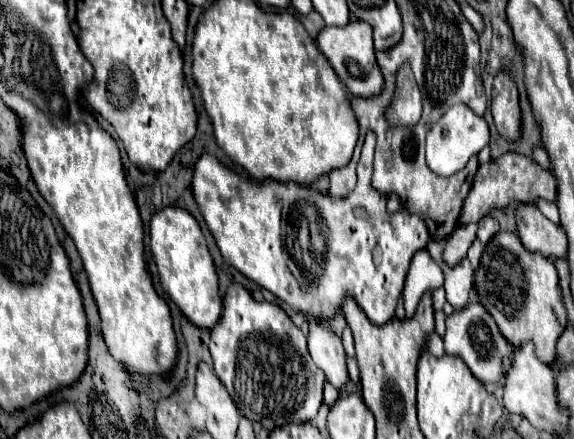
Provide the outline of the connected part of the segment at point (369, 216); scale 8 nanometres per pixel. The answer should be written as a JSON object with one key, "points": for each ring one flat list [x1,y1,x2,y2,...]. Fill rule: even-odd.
{"points":[[368,133,366,135,366,141,364,141,364,147,362,147,362,157,360,157,360,161,358,161,358,185,356,185,356,189,354,189,348,197,344,197,344,199,340,199,340,201,336,201,332,195,328,195,328,193,316,193,314,189,310,189,310,187,304,187,304,185,296,185,296,183,278,183,278,181,262,181,262,183,258,183,258,181,244,181,240,175,236,175,234,171,228,171,216,157,212,157,212,155,208,155,208,153,204,153,200,159,198,159,198,163,196,163,196,169,194,169,194,181,192,181,192,191,194,191,194,199,196,199,196,203,198,203,198,207,200,207,200,211,202,211,202,215,204,215,204,219,206,219,206,225,210,227,210,231,212,231,212,235,214,235,214,239,216,239,216,245,218,245,218,249,220,249,220,253,222,253,222,257,226,259,226,263,230,263,232,267,236,267,242,275,246,275,248,279,252,279,254,283,258,283,260,287,264,287,264,289,268,289,272,295,276,295,280,301,284,301,286,305,290,305,294,311,298,311,298,313,304,313,306,317,314,317,316,321,330,321,340,309,342,309,342,303,344,303,344,299,346,299,346,295,350,295,350,297,354,297,356,299,356,303,364,309,364,313,366,313,366,317,374,323,374,325,384,325,384,323,388,323,392,317,394,317,394,309,396,309,396,303,398,303,398,297,400,297,400,291,402,291,402,287,404,287,404,279,406,279,406,273,408,273,408,267,410,267,410,261,412,261,412,257,414,257,414,253,416,251,420,251,420,249,426,249,426,243,430,241,430,233,428,233,428,229,426,229,426,225,424,225,424,221,420,221,420,217,416,217,414,213,406,213,406,209,401,207,396,211,396,213,388,213,387,210,387,197,382,195,382,193,378,193,378,191,372,191,372,187,370,187,370,173,372,173,372,159,374,159,374,145,376,145,376,137,374,137,374,133],[302,251,334,251,334,253,326,253,326,267,320,267,320,269,312,269,312,271,304,271,304,263,302,263,302,259,300,259,300,255,302,255]]}

